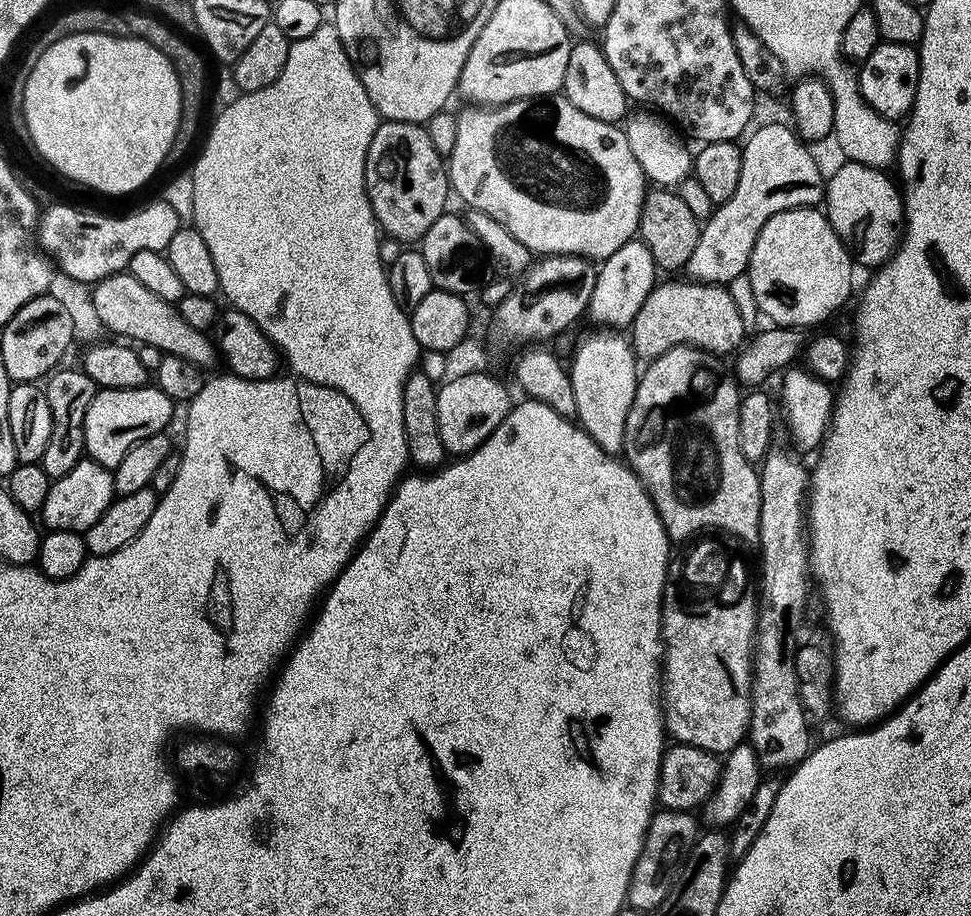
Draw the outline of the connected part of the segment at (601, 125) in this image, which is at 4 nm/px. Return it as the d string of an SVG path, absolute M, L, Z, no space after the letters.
M556 98L551 102L533 102L532 100L515 100L509 104L498 104L495 106L468 106L464 113L456 116L456 129L458 138L454 140L454 150L446 158L448 170L448 183L451 191L456 192L465 200L468 208L482 210L491 220L496 220L522 246L526 246L534 254L541 257L546 256L583 256L586 260L603 262L610 258L610 254L620 252L623 244L631 236L635 237L640 231L640 215L646 195L646 177L638 159L634 158L633 151L627 141L624 128L616 124L607 124L598 118L590 118L590 114L582 114L578 106L574 106L569 100Z

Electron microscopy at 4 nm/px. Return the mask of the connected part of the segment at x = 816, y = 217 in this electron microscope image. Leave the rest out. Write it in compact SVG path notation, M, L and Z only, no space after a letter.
M804 207L786 209L786 211L774 214L772 218L761 228L757 241L754 242L753 253L750 254L750 260L746 273L746 281L748 280L748 288L752 291L752 296L756 299L756 308L761 312L765 312L774 322L782 328L799 328L811 329L811 324L820 324L827 316L832 316L844 303L848 300L848 295L852 292L852 268L854 269L854 261L852 255L848 252L848 248L838 238L838 234L830 226L827 215L819 207Z

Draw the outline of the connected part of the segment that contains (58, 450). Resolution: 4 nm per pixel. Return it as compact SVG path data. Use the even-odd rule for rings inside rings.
M79 367L64 368L53 371L43 385L46 398L50 402L50 442L46 442L46 450L42 454L40 463L46 474L53 478L65 476L85 455L84 451L84 423L86 410L97 394L97 386Z

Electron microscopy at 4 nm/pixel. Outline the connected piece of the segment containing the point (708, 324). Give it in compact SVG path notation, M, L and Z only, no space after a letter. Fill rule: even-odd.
M668 278L665 284L648 292L642 310L631 317L630 343L641 361L657 360L668 350L683 344L713 354L735 353L745 343L744 316L727 287L719 284L697 284L687 278Z

